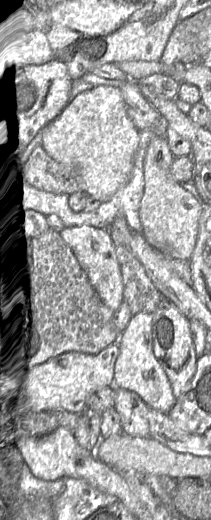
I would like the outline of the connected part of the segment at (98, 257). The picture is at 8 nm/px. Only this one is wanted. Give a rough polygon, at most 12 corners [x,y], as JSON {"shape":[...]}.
{"shape":[[108,230],[60,232],[101,301],[116,312],[124,285]]}

